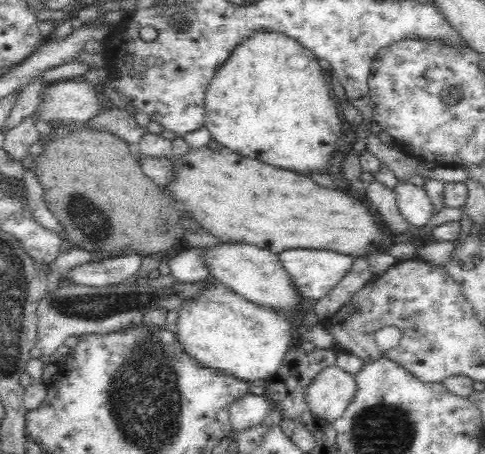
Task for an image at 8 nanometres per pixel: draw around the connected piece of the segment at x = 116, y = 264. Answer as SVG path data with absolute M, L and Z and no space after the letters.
M125 254L109 260L95 261L77 266L66 276L75 285L105 286L117 284L135 276L142 264L139 254Z

